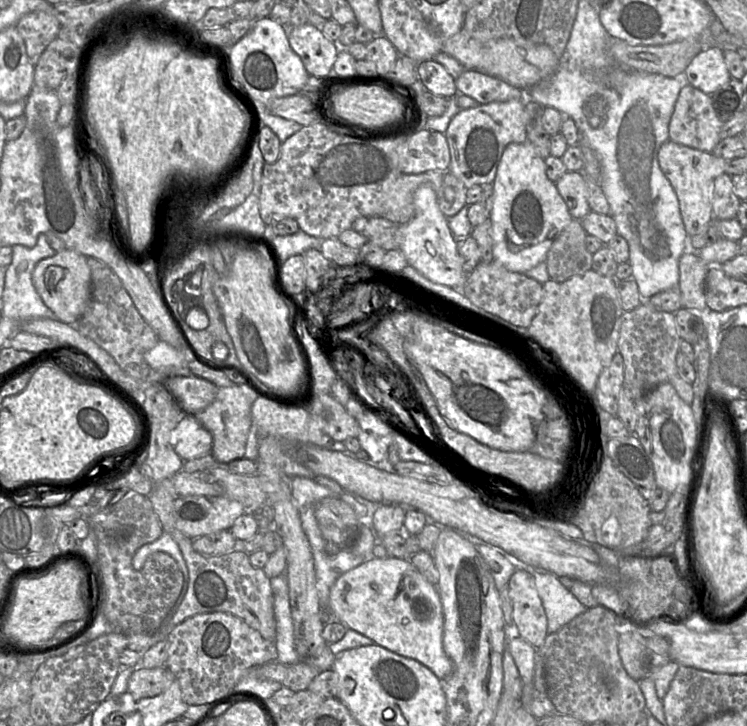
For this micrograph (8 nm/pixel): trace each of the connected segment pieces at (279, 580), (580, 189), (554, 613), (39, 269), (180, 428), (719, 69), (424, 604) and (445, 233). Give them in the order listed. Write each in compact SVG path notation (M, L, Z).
M285 572L271 579L271 587L276 620L277 661L283 664L294 664L301 659L295 647L289 588Z
M567 171L556 182L556 186L573 219L581 221L591 211L584 174L580 171Z
M549 571L533 574L535 586L547 618L547 634L558 631L587 607L568 591Z
M70 249L42 259L34 268L32 281L44 304L54 317L66 324L76 324L86 311L89 299L91 271L87 257Z
M194 415L183 417L172 431L170 442L183 461L211 453L213 437Z
M711 45L698 53L684 70L688 84L711 95L731 78L723 47Z
M368 557L357 567L343 573L329 592L326 613L370 638L374 644L382 646L401 656L417 660L428 667L440 680L445 680L453 672L453 663L443 648L444 614L437 587L431 584L410 562L397 557Z
M421 185L414 192L413 203L413 218L407 224L401 224L403 242L399 249L403 252L408 265L427 279L462 291L467 280L464 260L458 252L457 238L449 228L448 218L439 208L436 192L430 185Z

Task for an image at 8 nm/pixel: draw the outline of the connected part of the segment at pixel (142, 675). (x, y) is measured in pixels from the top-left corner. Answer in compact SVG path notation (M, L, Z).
M165 667L134 670L128 679L127 691L136 699L151 698L168 689L174 680L172 673Z

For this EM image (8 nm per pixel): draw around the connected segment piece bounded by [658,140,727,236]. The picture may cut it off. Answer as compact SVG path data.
M668 140L661 145L658 151L658 163L677 195L680 213L688 236L703 233L714 221L712 212L714 180L725 173L727 160L712 152L693 149Z

